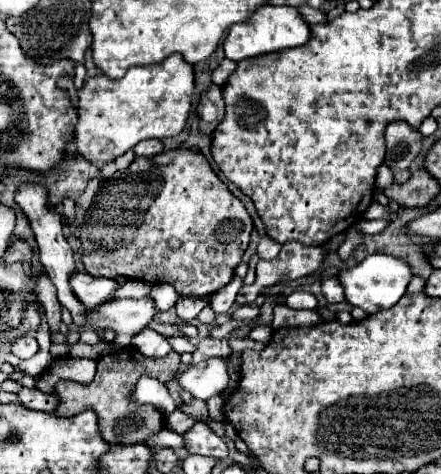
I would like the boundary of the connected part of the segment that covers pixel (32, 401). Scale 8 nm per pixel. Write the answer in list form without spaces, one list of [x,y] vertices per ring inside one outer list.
[[[20,389],[18,391],[18,401],[20,405],[34,409],[34,411],[44,411],[44,413],[54,413],[58,407],[58,397],[46,395],[38,389]]]

